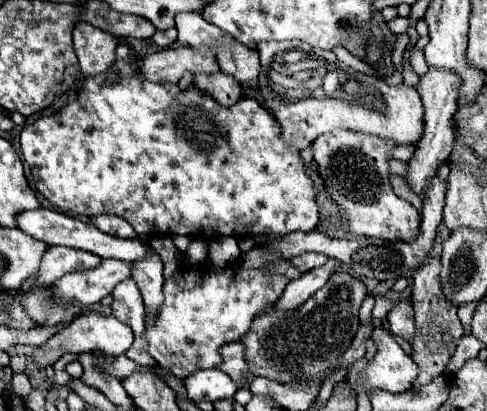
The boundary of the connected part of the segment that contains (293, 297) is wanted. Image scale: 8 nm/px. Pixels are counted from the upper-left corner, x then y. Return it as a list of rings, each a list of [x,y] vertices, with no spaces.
[[[330,259],[326,265],[318,267],[316,271],[308,271],[302,277],[290,281],[286,285],[282,297],[276,301],[276,309],[278,311],[294,311],[294,309],[298,309],[302,303],[306,303],[306,299],[310,299],[318,289],[324,287],[324,283],[336,271],[336,267],[338,267],[338,261]]]

